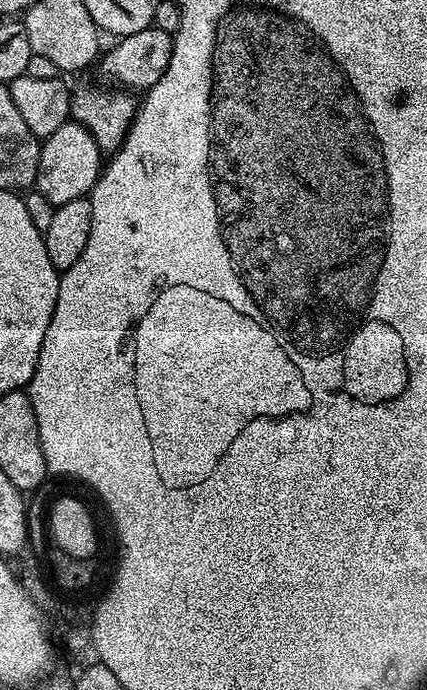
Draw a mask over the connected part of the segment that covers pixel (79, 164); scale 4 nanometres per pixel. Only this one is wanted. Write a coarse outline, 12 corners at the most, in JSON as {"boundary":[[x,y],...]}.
{"boundary":[[69,122],[43,137],[34,188],[54,205],[82,200],[102,153]]}

